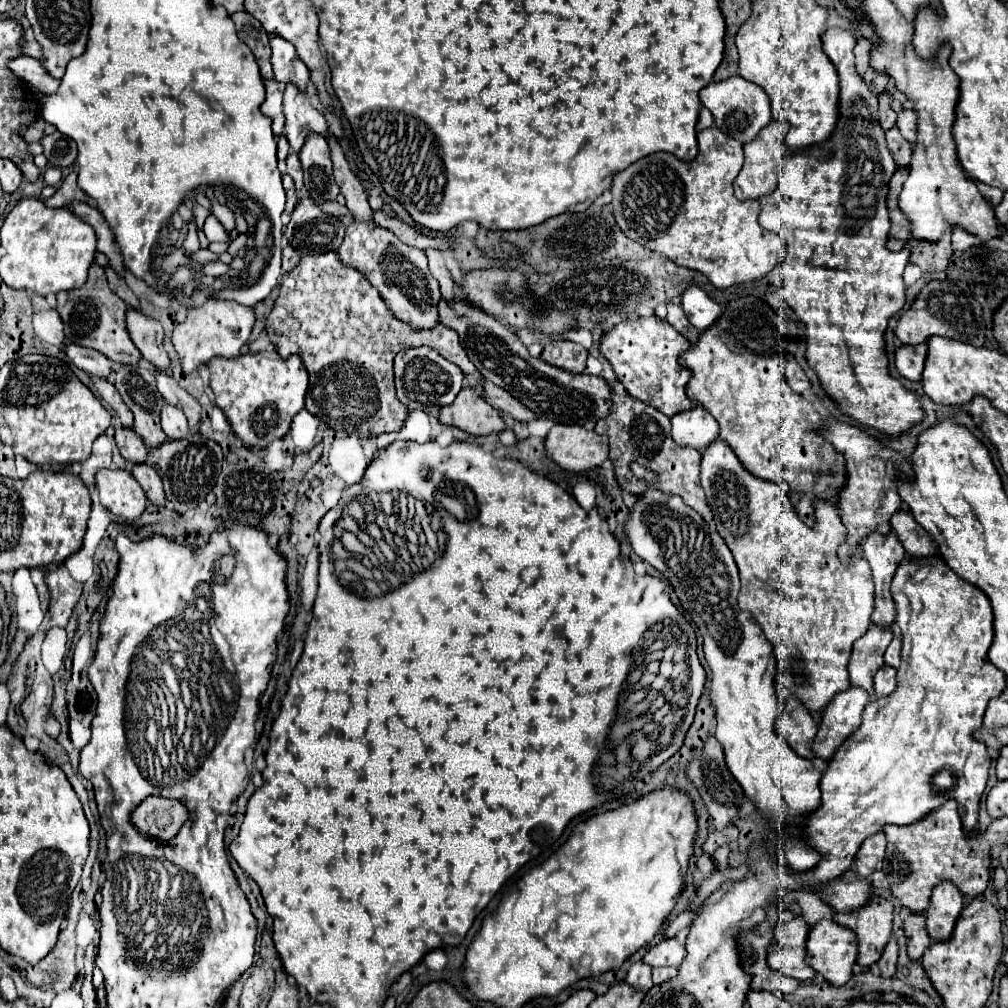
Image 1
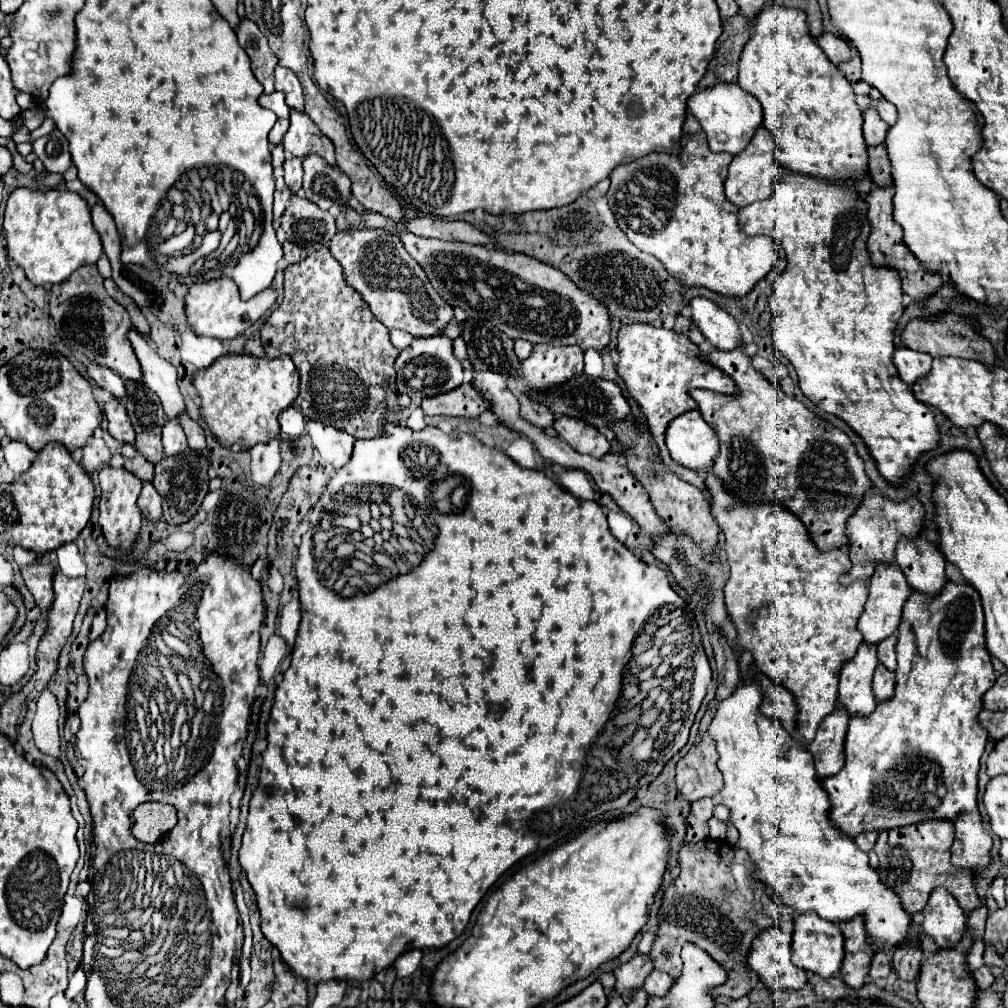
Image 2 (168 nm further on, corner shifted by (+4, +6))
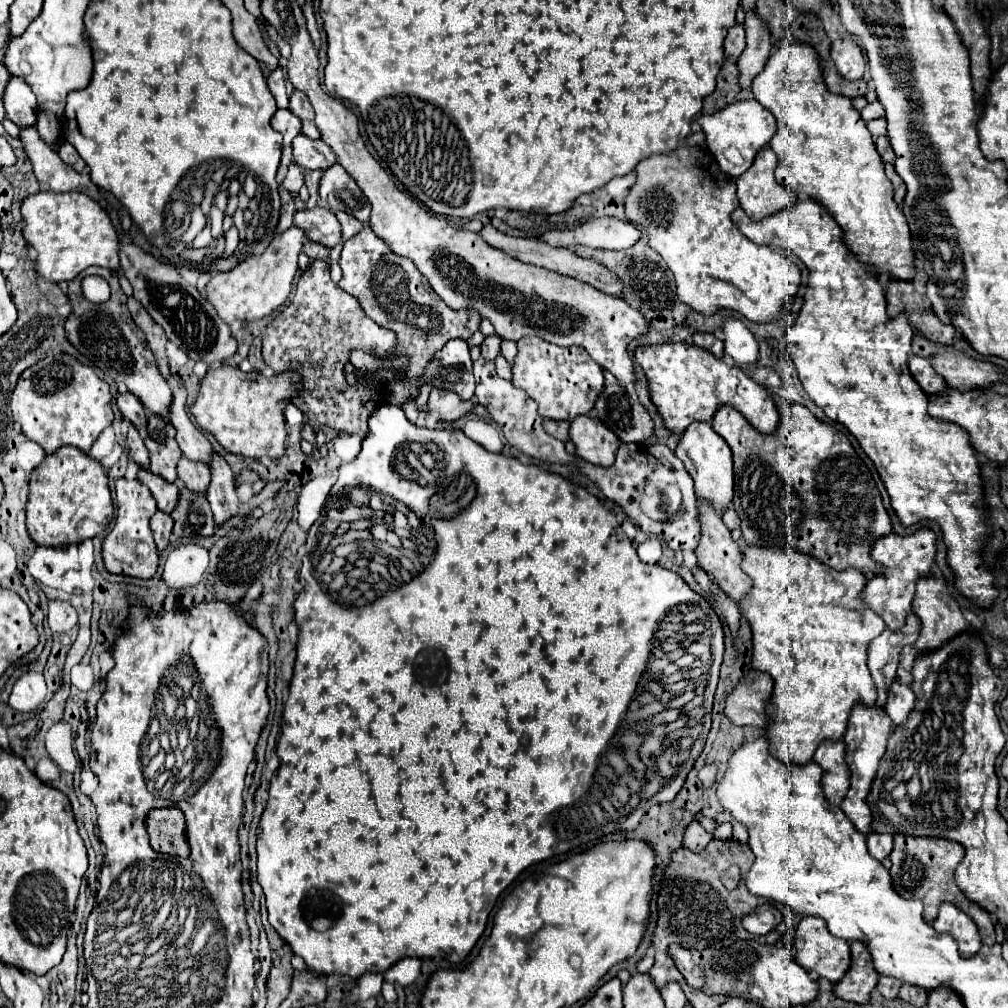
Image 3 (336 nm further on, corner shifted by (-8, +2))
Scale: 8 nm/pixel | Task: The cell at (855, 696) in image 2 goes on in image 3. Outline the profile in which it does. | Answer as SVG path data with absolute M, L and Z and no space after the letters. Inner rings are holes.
M859 701L859 703L853 705L853 709L849 713L845 743L847 743L847 763L851 767L851 787L849 787L849 793L847 793L845 801L841 803L841 809L845 811L845 815L853 821L853 825L861 833L871 831L871 815L869 815L869 807L865 803L865 795L869 793L869 783L877 775L879 761L887 751L887 739L891 735L891 725L893 723L891 723L889 715L877 703L867 705L867 703Z

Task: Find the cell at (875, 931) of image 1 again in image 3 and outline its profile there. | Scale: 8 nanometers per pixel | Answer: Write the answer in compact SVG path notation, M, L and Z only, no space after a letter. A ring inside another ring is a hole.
M865 941L851 943L851 967L845 977L835 985L835 995L853 1001L853 1003L867 1003L871 991L879 981L879 973L871 963L871 953Z

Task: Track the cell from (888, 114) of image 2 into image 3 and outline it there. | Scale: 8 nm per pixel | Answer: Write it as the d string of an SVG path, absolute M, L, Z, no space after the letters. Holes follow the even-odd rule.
M875 101L875 103L869 103L869 105L861 111L861 115L863 115L865 121L873 121L873 119L885 117L885 109L883 109L883 105L881 105L879 101Z

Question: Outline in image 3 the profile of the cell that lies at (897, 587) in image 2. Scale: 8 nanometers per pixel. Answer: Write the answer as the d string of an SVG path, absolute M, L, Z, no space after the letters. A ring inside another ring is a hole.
M911 611L905 619L905 625L897 631L885 629L881 635L877 635L873 641L869 641L867 655L869 655L869 671L873 675L875 687L877 687L877 703L885 705L889 683L897 679L897 665L899 665L899 653L905 645L911 645L917 641L921 633L921 621Z

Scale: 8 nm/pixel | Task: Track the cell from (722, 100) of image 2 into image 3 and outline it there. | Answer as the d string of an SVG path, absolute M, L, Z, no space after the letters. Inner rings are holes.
M741 99L711 115L699 115L697 123L705 131L707 147L713 153L713 157L717 159L719 167L725 173L729 173L731 177L739 177L741 173L745 173L751 167L757 151L771 141L771 137L777 129L775 117L769 113L769 109L765 109L755 99Z

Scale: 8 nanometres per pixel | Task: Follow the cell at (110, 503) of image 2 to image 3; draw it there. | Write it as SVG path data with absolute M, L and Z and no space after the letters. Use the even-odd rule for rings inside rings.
M117 479L117 517L115 527L109 531L109 535L103 541L103 559L105 567L111 573L123 573L131 577L149 579L157 571L159 553L153 541L153 531L149 529L149 519L157 511L155 499L151 491L139 481L139 479Z

